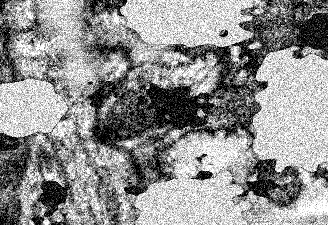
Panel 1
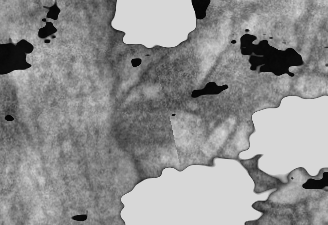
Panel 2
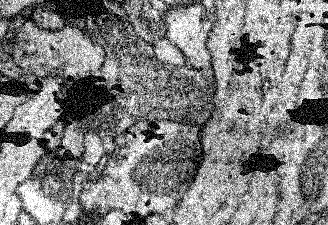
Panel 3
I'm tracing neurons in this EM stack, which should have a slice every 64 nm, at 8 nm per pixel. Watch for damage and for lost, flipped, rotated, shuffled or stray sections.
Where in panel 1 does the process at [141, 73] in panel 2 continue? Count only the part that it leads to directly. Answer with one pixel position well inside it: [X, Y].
[111, 67]

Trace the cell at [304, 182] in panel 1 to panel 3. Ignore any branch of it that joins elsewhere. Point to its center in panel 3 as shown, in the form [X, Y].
[44, 197]

